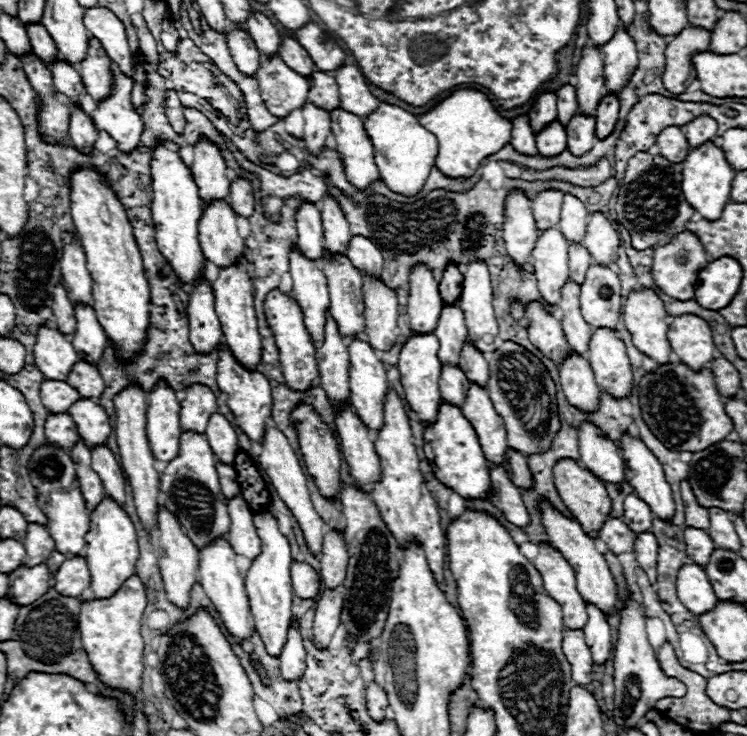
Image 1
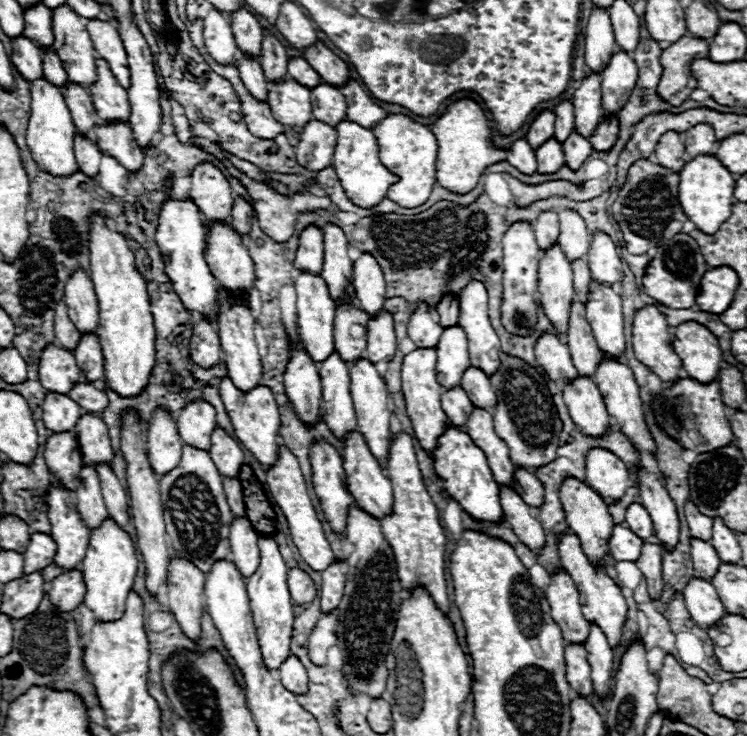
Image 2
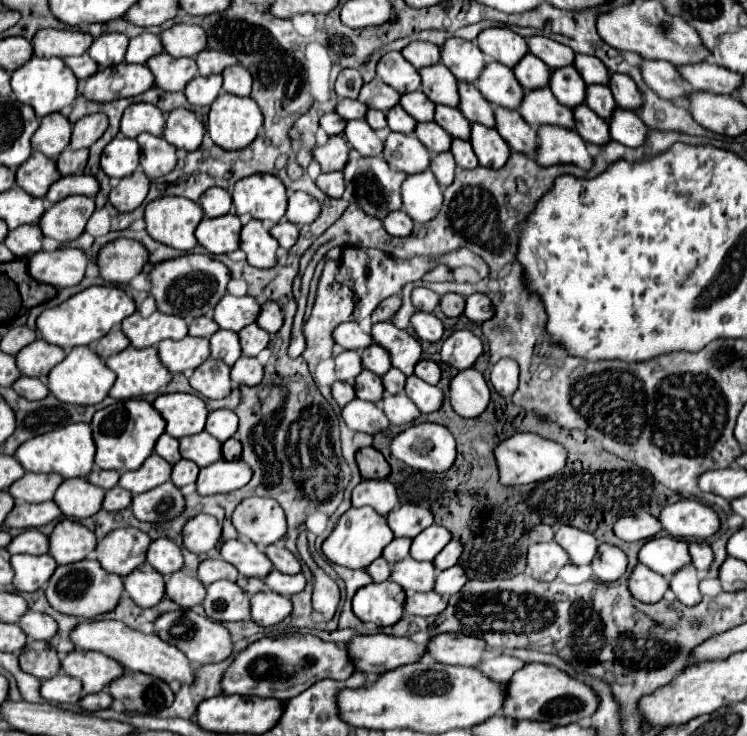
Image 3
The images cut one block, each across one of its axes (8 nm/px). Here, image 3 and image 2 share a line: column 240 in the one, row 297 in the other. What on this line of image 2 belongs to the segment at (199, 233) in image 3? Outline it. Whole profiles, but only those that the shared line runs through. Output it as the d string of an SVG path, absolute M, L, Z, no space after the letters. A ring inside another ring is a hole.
M222 290L222 298L224 300L220 306L220 318L218 318L218 336L220 336L220 346L224 352L222 362L226 364L228 378L236 384L236 388L240 388L242 392L248 392L248 390L260 386L260 378L262 378L262 362L258 356L256 340L254 340L256 318L252 316L252 310L246 304L242 304L242 302L232 304L224 290Z

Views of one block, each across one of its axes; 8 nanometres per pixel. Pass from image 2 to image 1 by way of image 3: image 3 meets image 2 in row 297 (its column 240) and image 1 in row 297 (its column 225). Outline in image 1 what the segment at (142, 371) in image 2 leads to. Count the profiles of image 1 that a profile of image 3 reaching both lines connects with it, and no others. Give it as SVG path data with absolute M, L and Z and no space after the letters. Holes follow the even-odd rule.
M78 168L72 172L68 188L72 220L78 236L82 238L88 270L94 280L92 296L98 322L106 330L108 338L120 346L122 356L130 358L146 338L150 316L150 288L142 268L142 256L134 240L132 224L128 220L126 208L106 182L106 174L100 174L94 168Z

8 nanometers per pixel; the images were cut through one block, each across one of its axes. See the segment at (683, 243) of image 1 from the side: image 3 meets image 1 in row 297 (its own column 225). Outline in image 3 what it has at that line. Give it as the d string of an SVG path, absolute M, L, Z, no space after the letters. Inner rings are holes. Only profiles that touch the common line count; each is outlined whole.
M290 632L276 638L260 638L238 652L222 676L220 688L224 694L276 698L280 702L286 702L318 680L346 680L352 672L354 666L344 648L336 646L334 642L324 642L312 634Z

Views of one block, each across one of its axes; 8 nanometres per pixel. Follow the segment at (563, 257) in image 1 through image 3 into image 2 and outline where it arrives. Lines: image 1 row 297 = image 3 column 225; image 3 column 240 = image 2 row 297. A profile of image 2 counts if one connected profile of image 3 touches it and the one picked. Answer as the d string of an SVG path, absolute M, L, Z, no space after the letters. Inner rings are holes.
M554 244L550 252L542 254L542 260L538 264L538 292L540 292L540 304L550 324L558 332L566 334L570 320L570 306L574 300L574 286L572 286L570 262L566 260L558 244Z

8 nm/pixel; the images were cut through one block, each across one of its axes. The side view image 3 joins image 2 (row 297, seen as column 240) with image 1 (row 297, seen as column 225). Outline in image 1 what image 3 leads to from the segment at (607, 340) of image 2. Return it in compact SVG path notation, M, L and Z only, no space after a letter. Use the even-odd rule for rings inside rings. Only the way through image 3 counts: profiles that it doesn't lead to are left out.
M592 264L586 272L580 306L586 322L594 328L606 326L616 328L618 316L622 312L622 296L620 296L620 280L614 268Z

